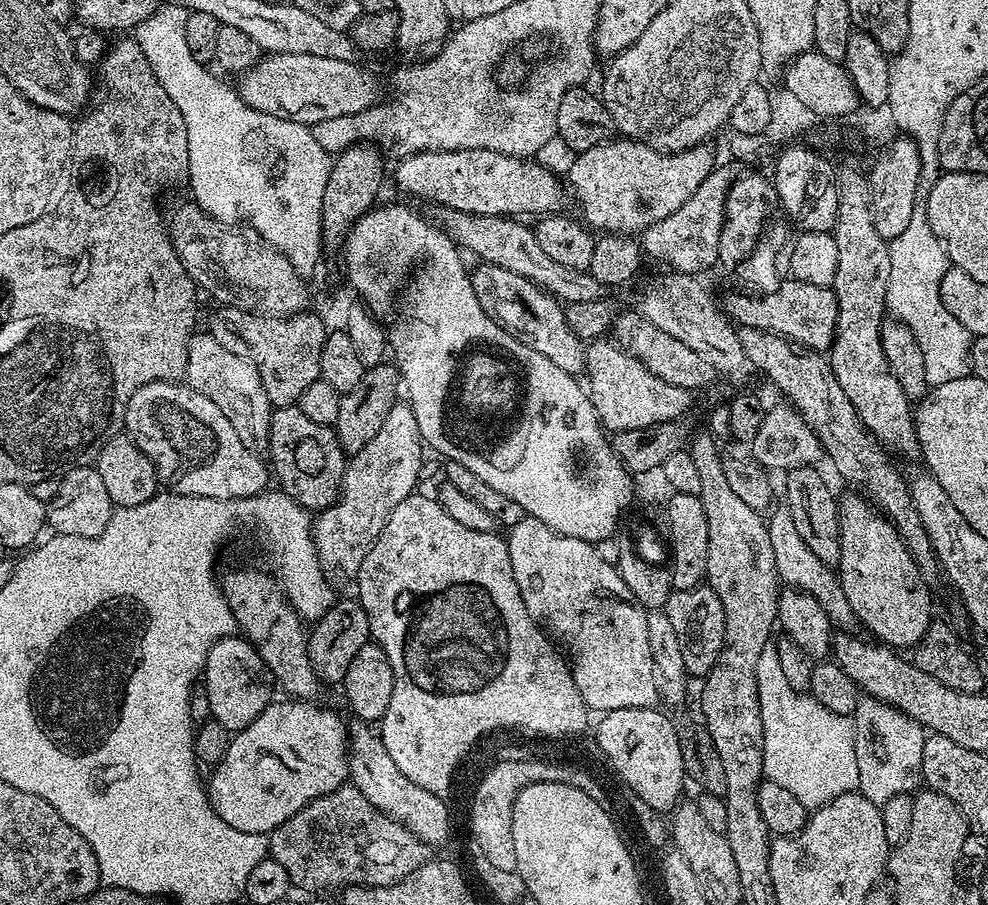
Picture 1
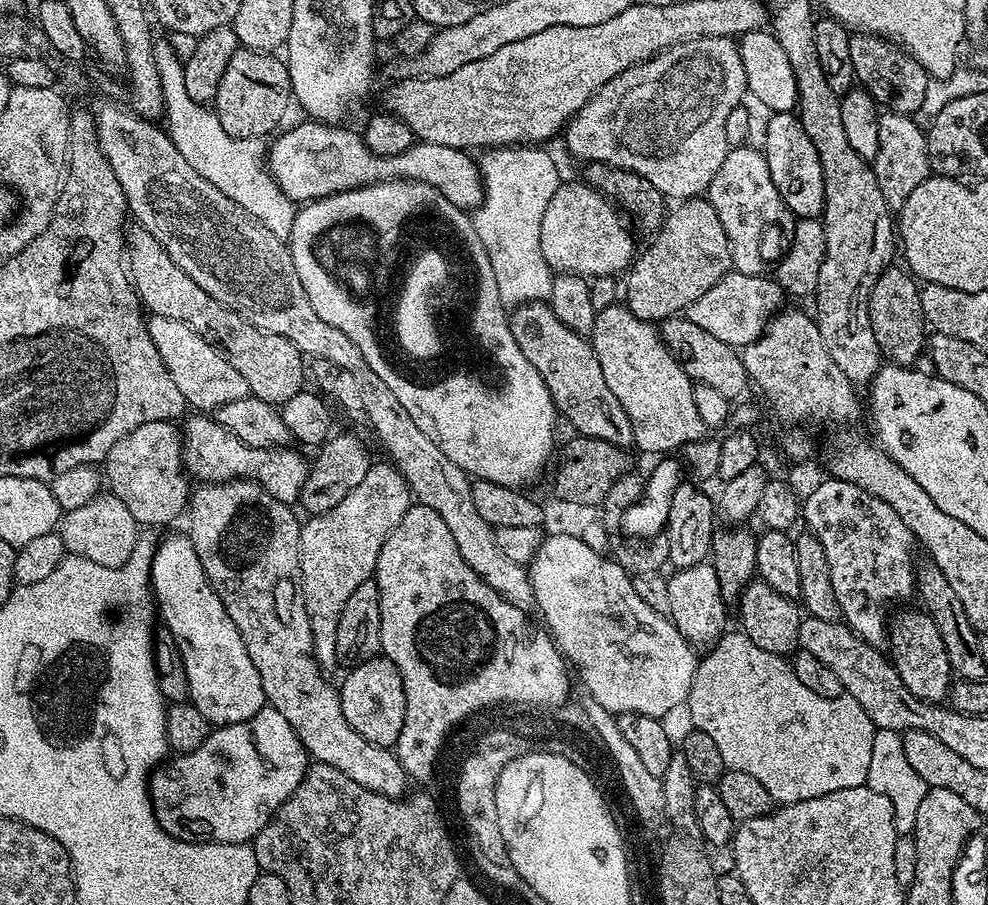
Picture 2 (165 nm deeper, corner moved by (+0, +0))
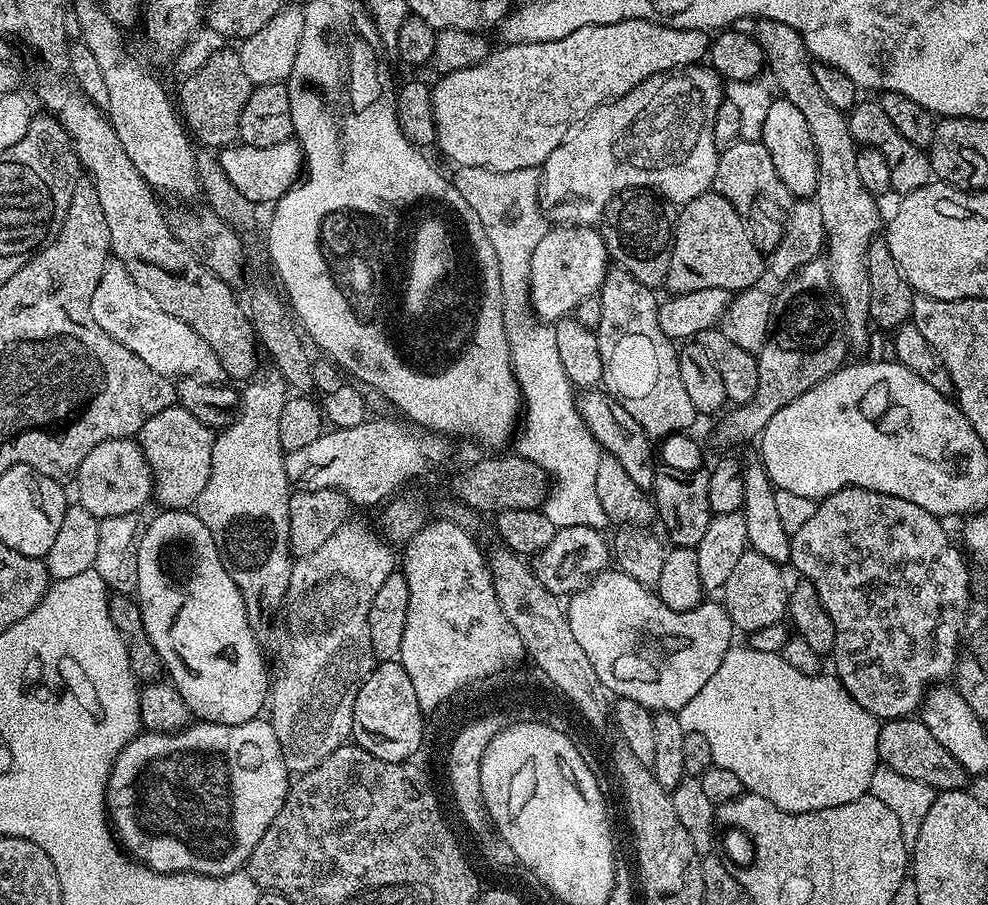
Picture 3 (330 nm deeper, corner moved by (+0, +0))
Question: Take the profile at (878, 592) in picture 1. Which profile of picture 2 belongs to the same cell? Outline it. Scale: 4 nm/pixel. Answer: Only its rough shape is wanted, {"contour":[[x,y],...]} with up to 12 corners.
{"contour":[[927,612],[895,617],[890,659],[906,690],[928,704],[954,683]]}

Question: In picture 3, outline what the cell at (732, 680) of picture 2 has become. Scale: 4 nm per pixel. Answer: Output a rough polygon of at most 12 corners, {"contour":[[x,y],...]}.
{"contour":[[729,648],[680,708],[784,812],[869,795],[881,721],[836,675]]}

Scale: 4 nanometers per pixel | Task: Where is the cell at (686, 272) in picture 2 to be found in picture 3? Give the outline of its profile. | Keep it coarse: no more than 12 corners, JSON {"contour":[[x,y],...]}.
{"contour":[[714,190],[676,213],[669,293],[761,283],[741,209]]}

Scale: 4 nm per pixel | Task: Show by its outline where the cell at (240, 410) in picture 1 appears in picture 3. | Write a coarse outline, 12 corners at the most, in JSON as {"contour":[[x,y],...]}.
{"contour":[[109,259],[90,314],[169,378],[225,379],[206,340]]}

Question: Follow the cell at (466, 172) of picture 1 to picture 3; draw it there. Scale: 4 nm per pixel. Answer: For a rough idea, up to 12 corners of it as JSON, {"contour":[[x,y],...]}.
{"contour":[[295,139],[219,149],[222,170],[255,206],[280,200],[301,179]]}

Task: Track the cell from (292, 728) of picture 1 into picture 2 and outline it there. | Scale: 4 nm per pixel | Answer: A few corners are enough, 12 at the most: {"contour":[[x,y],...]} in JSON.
{"contour":[[266,706],[148,781],[156,821],[247,844],[309,767]]}

